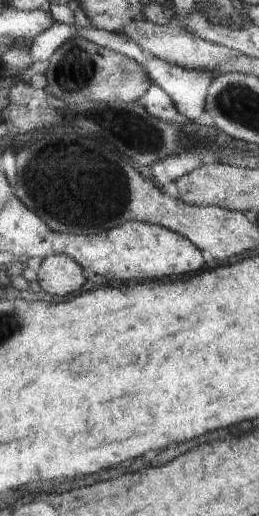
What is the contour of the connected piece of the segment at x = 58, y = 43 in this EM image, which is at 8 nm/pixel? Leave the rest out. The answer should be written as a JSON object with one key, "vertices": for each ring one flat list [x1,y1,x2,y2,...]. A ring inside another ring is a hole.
{"vertices":[[57,23,37,36,31,46,31,55,36,60,50,60,51,56,65,43,79,36,77,25]]}

